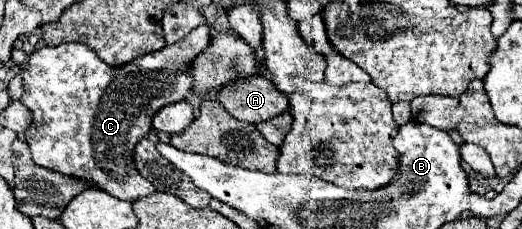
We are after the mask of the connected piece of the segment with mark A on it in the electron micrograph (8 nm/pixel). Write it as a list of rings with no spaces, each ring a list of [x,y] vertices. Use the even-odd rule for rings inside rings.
[[[263,75],[225,85],[217,99],[233,117],[247,123],[267,121],[289,109],[287,97]]]

